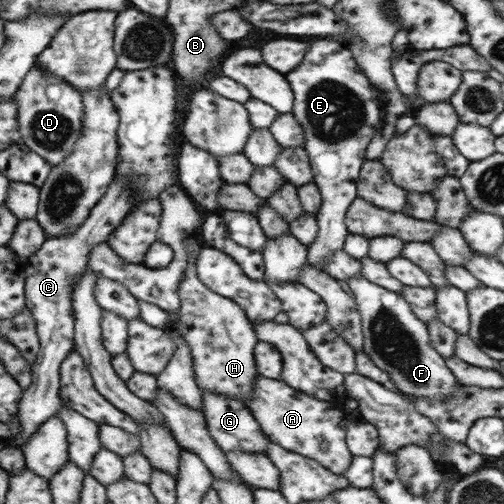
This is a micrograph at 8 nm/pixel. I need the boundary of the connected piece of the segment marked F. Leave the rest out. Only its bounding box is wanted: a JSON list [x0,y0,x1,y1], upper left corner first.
[347,277,464,400]

